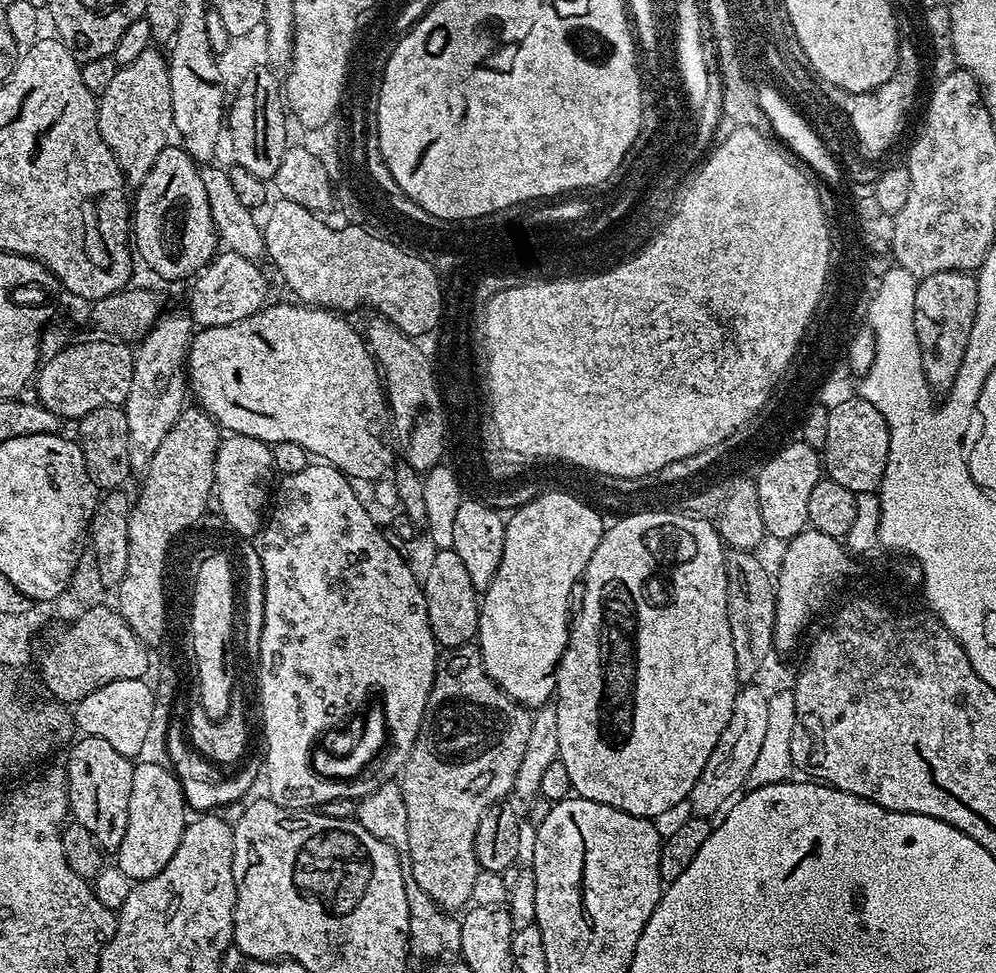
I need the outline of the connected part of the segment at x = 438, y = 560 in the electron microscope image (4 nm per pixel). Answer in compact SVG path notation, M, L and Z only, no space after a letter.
M442 548L431 554L433 556L428 564L428 573L422 576L430 630L441 649L471 645L480 630L480 600L474 582L470 582L470 574L462 558L458 558L458 554L451 548Z

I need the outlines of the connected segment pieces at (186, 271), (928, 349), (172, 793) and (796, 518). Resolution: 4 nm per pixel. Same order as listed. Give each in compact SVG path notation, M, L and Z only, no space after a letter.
M183 147L163 148L158 158L154 158L150 174L146 174L135 192L134 219L130 228L139 259L141 256L158 275L168 280L185 281L212 263L218 252L215 222L197 161Z
M935 272L919 281L913 318L921 348L922 369L933 389L951 388L962 366L977 310L978 286L972 272Z
M137 763L132 769L132 781L130 782L130 814L126 822L126 838L122 838L119 848L115 849L115 867L126 874L134 882L154 878L162 870L166 870L166 862L174 858L174 850L178 850L178 842L182 842L182 834L186 823L186 803L183 788L179 779L170 767L154 765L153 763Z
M788 448L788 452L771 459L768 468L764 468L764 476L760 476L760 492L758 503L761 506L762 521L769 537L787 542L793 540L798 533L809 527L806 505L810 503L810 494L814 486L818 486L816 479L815 448Z

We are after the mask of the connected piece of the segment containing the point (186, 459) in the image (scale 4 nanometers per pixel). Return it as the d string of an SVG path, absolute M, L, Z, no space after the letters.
M199 406L185 407L180 417L174 422L170 434L162 438L162 446L154 450L154 458L150 460L144 475L144 486L138 496L138 500L131 505L128 514L128 564L126 574L116 588L118 602L116 609L120 617L135 632L135 636L142 643L158 642L162 634L162 622L164 622L163 594L160 590L160 570L162 570L162 558L164 548L168 542L170 532L180 532L186 529L195 529L201 523L204 511L208 508L208 495L214 492L215 482L215 458L216 451L222 441L222 432L215 420Z

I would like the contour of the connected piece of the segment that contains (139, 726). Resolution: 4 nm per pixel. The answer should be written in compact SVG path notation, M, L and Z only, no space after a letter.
M115 680L78 701L74 708L74 724L83 735L102 738L102 742L110 742L118 754L136 758L142 750L155 704L155 695L148 681Z

